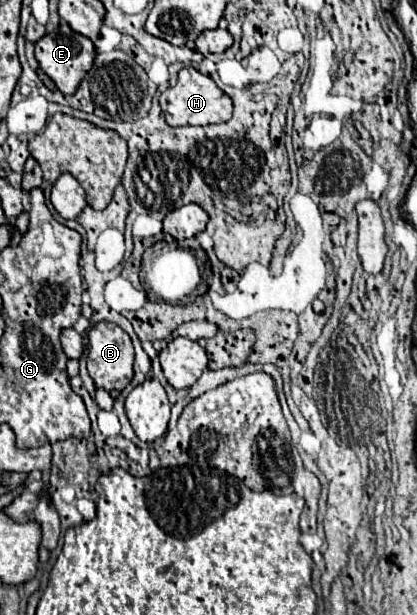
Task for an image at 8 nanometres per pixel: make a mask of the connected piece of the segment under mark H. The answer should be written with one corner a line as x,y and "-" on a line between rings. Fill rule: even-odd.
183,68
179,72
177,84
161,94
159,106
169,126
205,126
227,122
231,118
231,98
225,96
209,76
201,74
195,68

